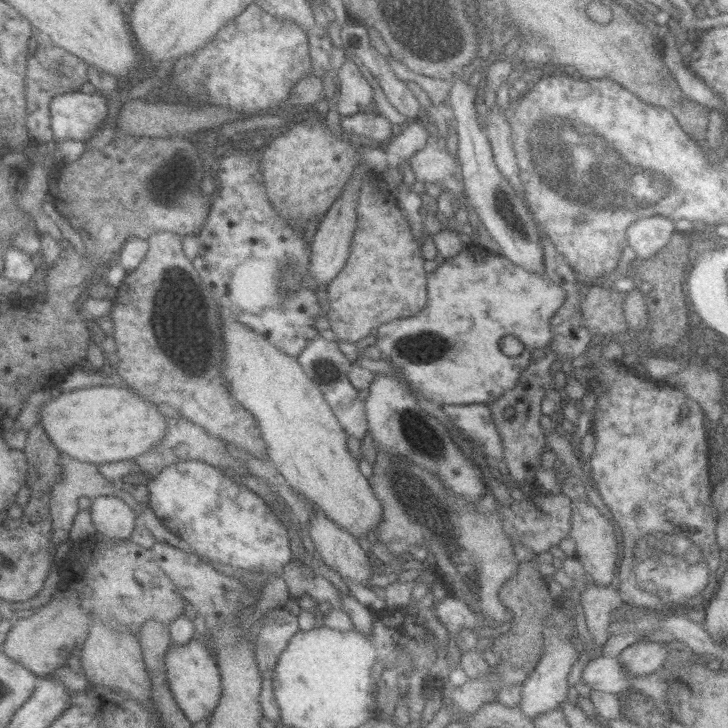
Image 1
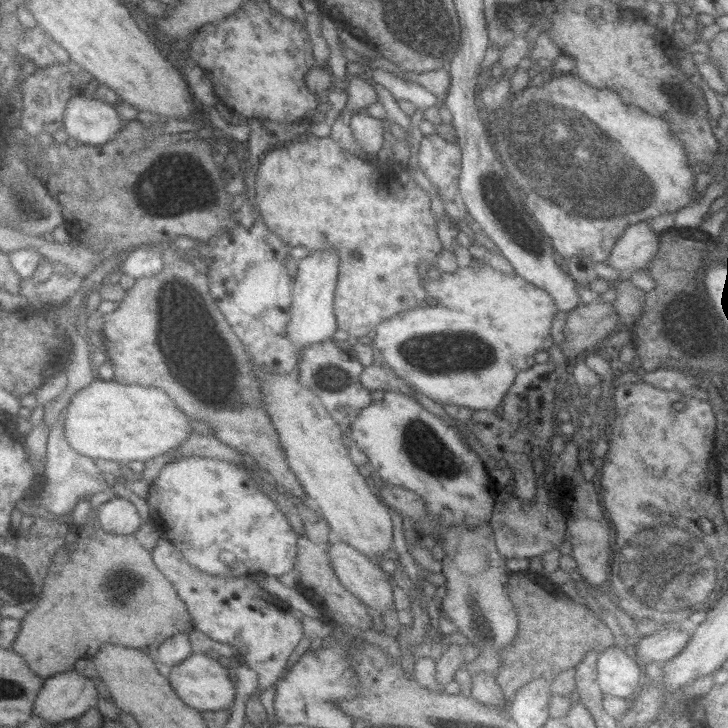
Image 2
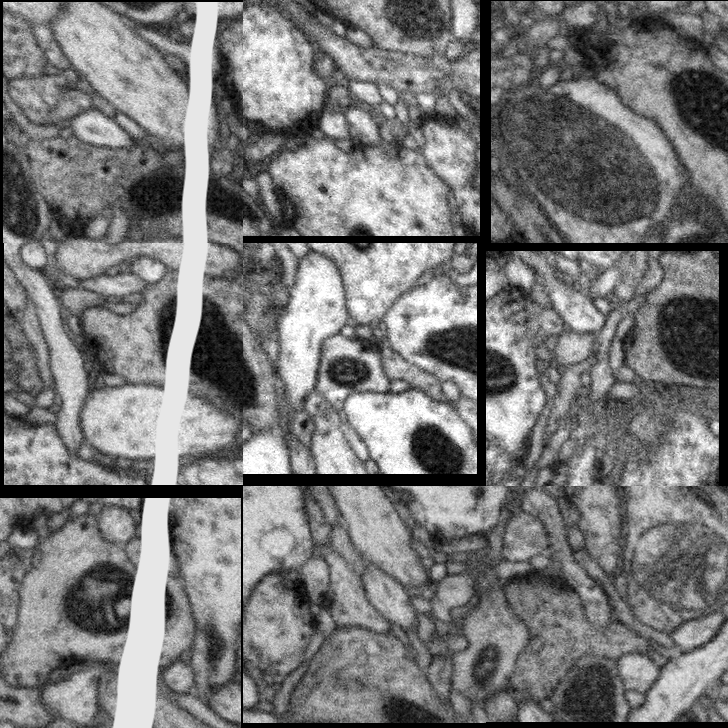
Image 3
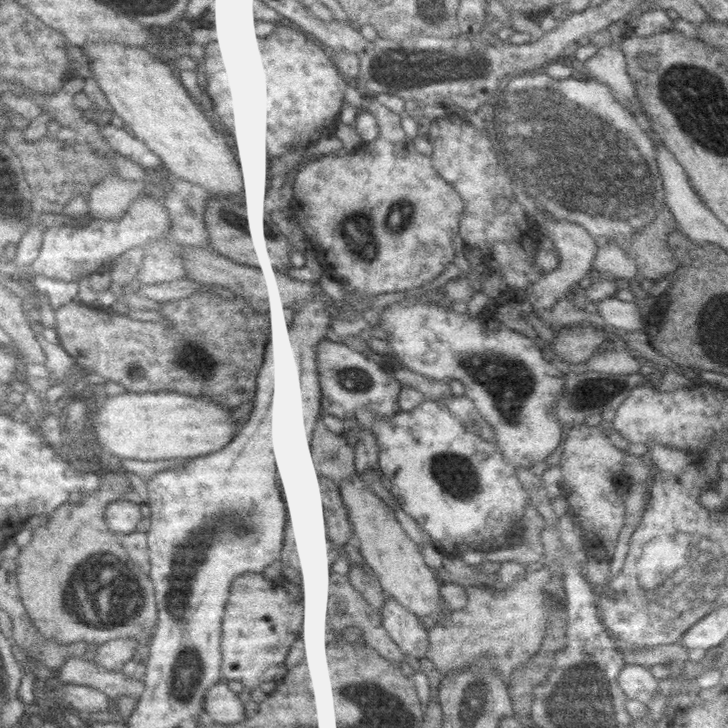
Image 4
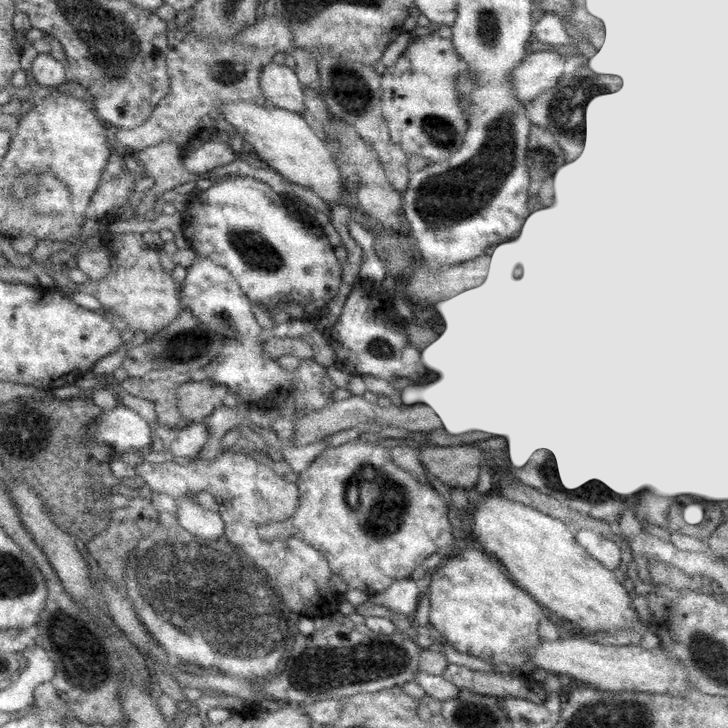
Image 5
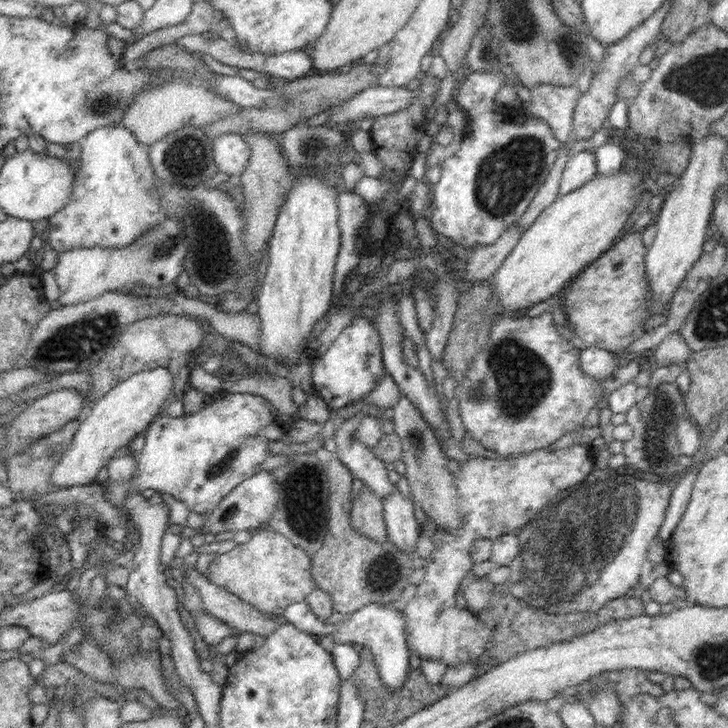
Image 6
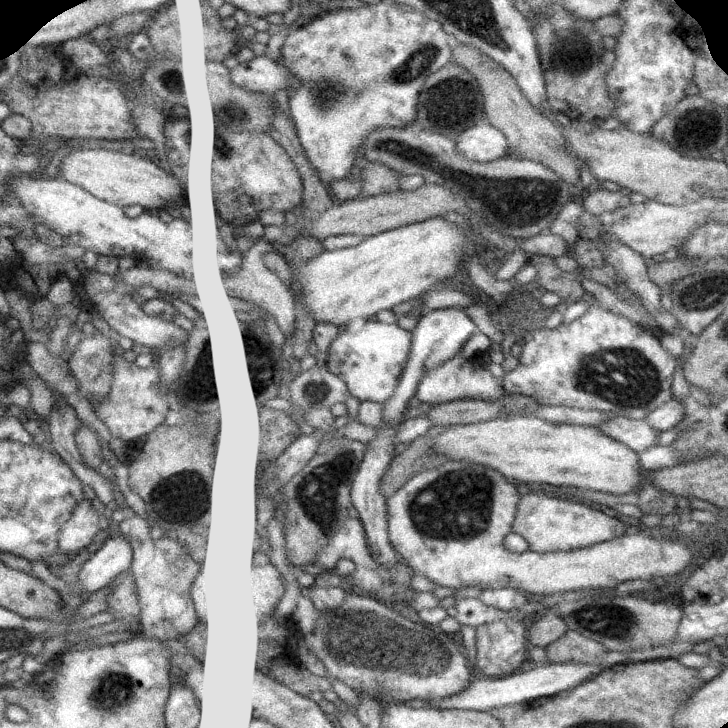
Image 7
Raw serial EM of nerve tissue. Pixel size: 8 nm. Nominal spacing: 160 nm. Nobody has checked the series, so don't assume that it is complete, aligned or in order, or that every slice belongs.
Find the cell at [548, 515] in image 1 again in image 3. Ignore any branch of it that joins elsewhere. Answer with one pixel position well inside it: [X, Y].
[524, 536]

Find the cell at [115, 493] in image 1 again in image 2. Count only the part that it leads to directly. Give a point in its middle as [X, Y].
[69, 476]

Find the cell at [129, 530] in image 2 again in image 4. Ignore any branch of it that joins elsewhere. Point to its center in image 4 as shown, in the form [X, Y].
[122, 517]

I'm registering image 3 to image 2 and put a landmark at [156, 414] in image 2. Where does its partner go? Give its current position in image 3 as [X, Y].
[151, 412]

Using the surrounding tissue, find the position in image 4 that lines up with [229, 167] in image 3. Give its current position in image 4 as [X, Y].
[205, 165]

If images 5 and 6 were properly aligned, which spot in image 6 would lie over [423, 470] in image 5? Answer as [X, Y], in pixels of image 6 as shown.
[478, 323]

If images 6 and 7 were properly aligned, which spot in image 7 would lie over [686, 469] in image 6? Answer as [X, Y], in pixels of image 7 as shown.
[471, 689]

